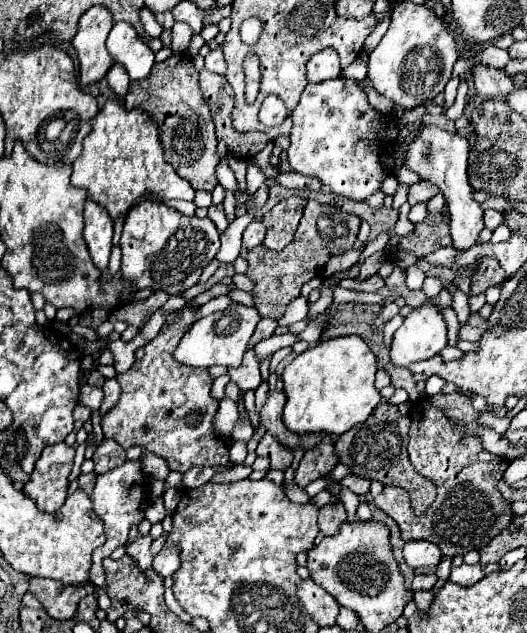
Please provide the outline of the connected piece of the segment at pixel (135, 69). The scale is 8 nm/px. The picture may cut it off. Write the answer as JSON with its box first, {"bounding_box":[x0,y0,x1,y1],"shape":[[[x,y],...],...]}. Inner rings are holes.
{"bounding_box":[107,23,155,81],"shape":[[[129,23],[113,25],[107,39],[107,49],[113,55],[115,63],[121,63],[127,69],[131,81],[145,79],[155,63],[153,51],[139,39],[135,27]]]}

